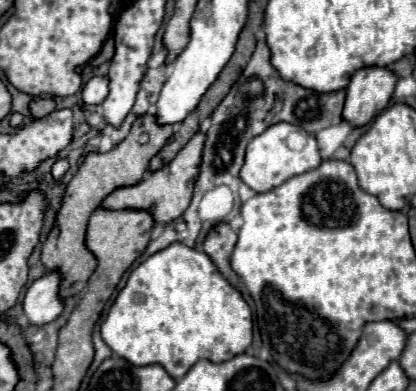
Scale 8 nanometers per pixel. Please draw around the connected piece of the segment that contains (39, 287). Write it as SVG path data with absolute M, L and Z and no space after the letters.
M50 272L44 278L38 278L26 292L22 300L22 310L32 326L44 326L62 312L62 300L58 296L60 274Z

